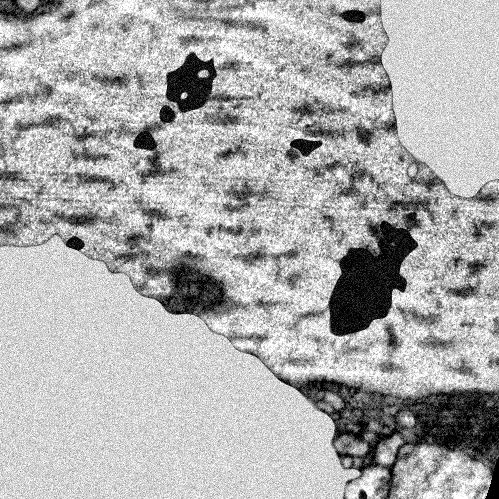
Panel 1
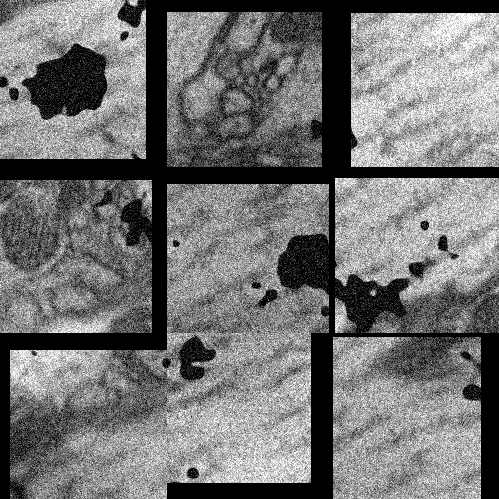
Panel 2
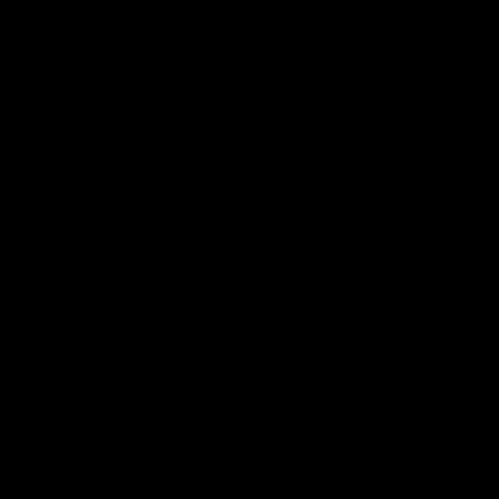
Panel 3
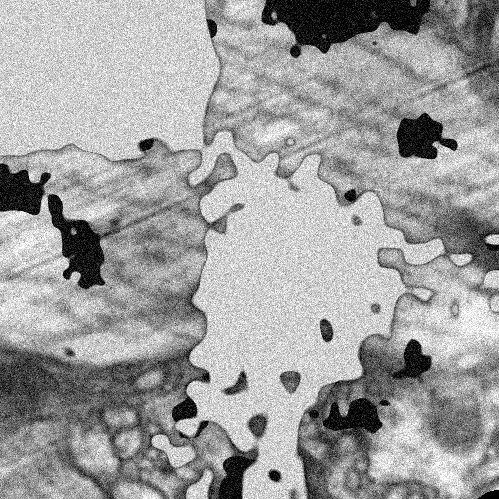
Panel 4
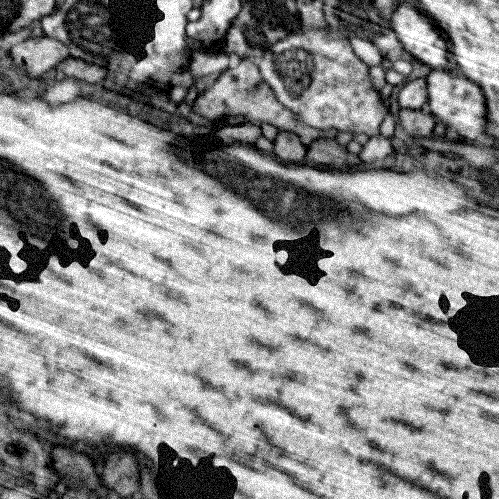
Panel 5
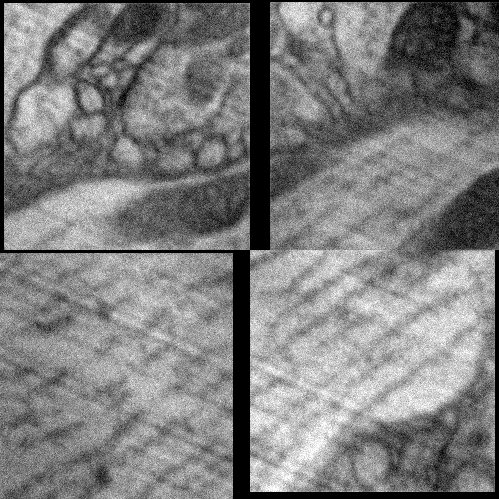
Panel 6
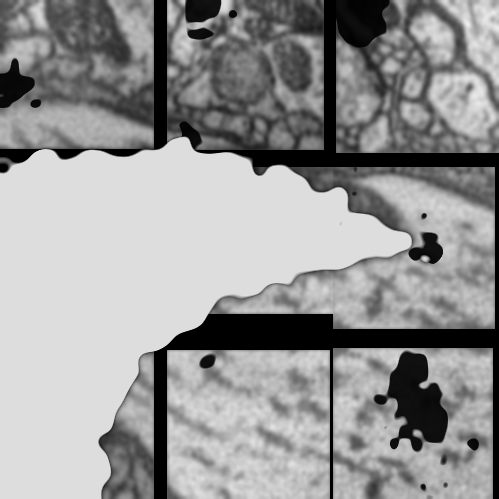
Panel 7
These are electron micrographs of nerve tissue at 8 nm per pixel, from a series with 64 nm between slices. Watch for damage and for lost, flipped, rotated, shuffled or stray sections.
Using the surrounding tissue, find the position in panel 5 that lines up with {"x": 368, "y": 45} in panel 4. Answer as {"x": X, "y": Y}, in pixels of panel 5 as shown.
{"x": 84, "y": 418}

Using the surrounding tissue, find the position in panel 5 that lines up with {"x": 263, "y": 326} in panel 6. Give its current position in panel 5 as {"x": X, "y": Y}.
{"x": 230, "y": 333}

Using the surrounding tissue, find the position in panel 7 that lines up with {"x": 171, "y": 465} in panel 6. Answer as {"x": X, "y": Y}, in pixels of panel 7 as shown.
{"x": 307, "y": 479}

